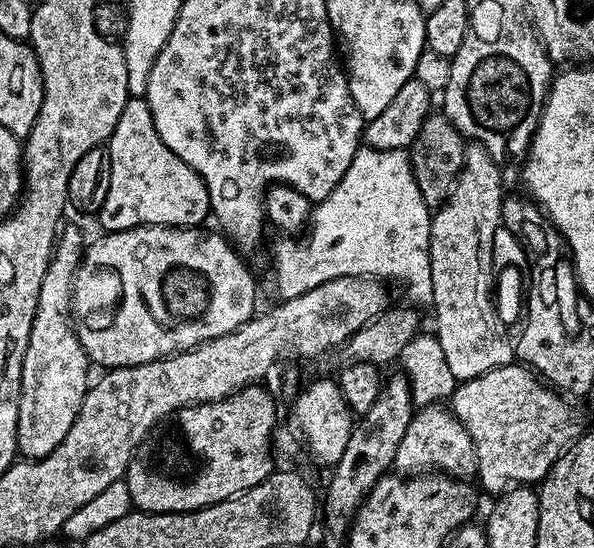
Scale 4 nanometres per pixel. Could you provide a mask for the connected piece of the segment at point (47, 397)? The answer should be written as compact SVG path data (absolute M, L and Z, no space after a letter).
M64 227L55 241L49 267L42 278L37 312L22 360L22 389L18 401L16 450L28 461L46 457L62 445L66 433L70 433L70 425L74 425L74 417L78 417L78 409L82 409L84 394L90 386L90 360L76 337L70 318L72 286L76 270L84 258L85 246L86 238L78 228Z

